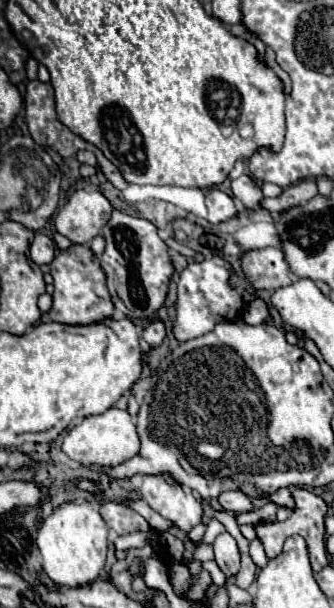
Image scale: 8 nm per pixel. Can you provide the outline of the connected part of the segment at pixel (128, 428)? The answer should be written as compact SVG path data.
M110 407L102 415L86 417L80 425L72 427L62 441L62 451L76 463L84 467L116 467L124 461L132 459L140 449L140 439L136 433L136 425L128 411L120 411Z

